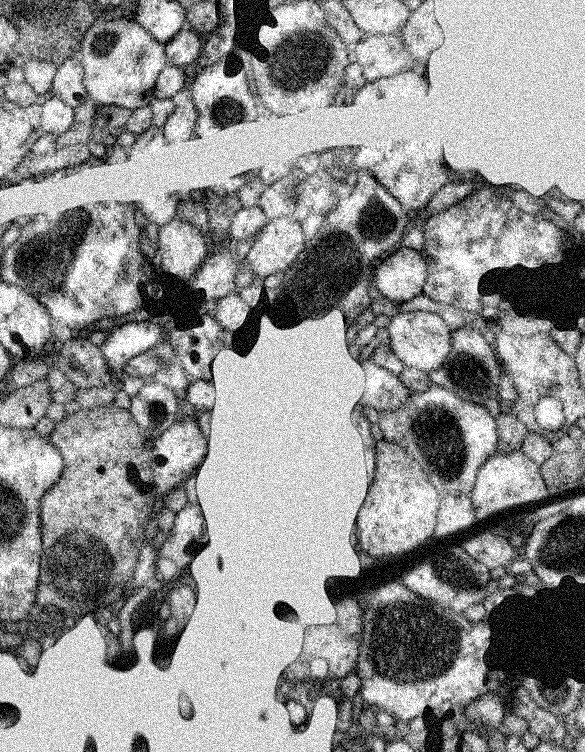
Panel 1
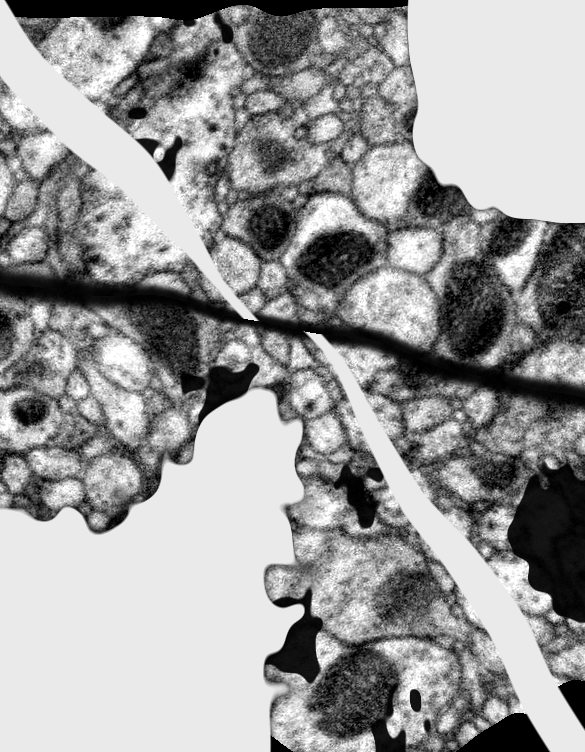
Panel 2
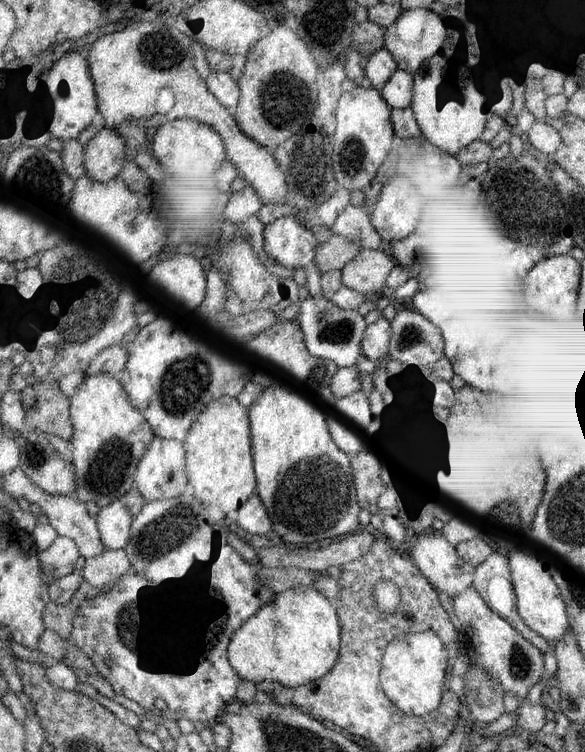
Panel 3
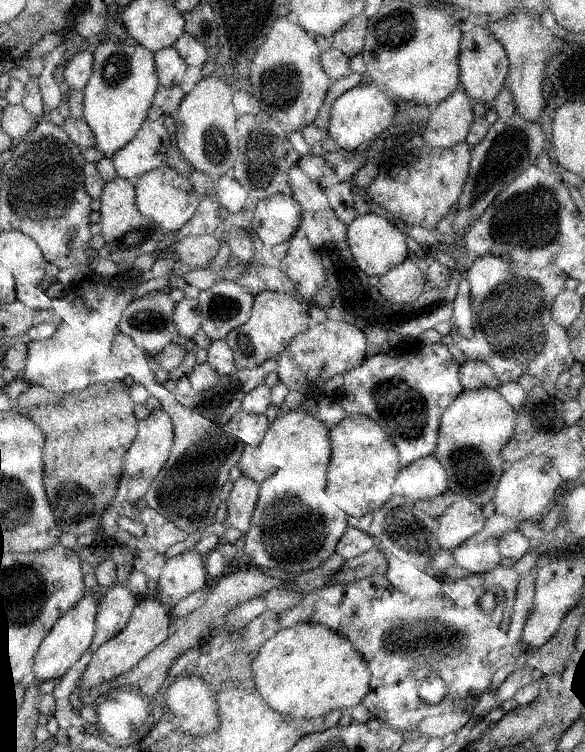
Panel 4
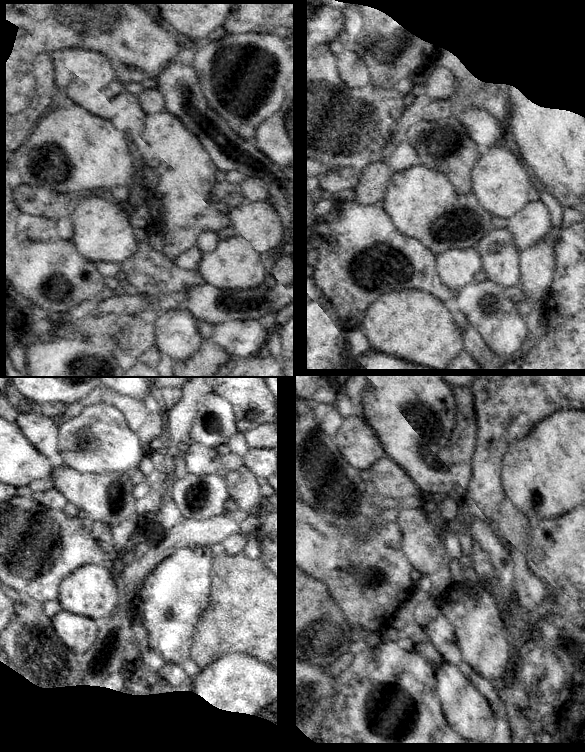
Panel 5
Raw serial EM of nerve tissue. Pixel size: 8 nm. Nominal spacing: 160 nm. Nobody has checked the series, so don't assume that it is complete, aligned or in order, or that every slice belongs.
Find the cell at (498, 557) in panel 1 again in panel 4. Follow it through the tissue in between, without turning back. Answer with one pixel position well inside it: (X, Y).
(464, 519)

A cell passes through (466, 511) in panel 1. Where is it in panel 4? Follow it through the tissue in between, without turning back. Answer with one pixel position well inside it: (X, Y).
(424, 480)

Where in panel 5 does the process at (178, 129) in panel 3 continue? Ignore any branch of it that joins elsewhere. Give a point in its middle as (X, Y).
(103, 229)

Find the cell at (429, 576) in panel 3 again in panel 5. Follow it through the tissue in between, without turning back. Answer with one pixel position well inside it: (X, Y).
(421, 540)

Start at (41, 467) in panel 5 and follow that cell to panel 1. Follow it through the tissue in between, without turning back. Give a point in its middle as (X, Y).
(121, 65)

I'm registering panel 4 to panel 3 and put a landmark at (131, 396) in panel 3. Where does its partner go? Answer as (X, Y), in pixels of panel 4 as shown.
(458, 410)

